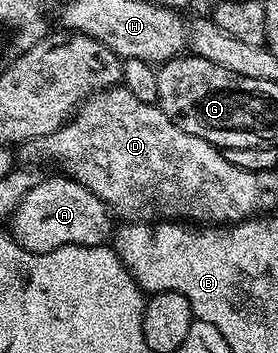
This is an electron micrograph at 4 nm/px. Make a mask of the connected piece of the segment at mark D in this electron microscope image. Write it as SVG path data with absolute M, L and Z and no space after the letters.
M123 85L110 87L106 91L100 91L96 95L90 96L84 106L71 116L70 121L61 123L55 131L51 131L43 138L29 139L27 143L23 144L22 151L24 151L24 155L28 159L41 159L44 163L48 163L53 159L60 166L57 168L63 174L76 179L86 189L90 189L90 193L94 193L100 198L109 211L115 213L119 218L121 215L121 220L124 221L139 221L142 223L191 221L196 225L231 225L253 218L257 214L256 206L260 203L260 183L256 180L259 179L257 172L238 169L238 165L231 163L227 154L221 148L216 147L213 143L202 141L202 137L194 137L194 133L186 133L186 129L182 129L170 117L166 117L166 113L159 105L138 100Z

